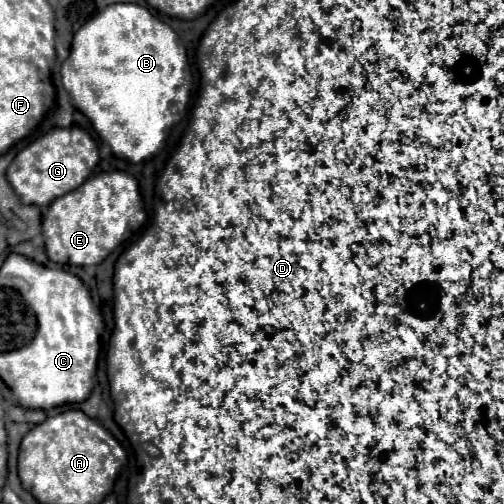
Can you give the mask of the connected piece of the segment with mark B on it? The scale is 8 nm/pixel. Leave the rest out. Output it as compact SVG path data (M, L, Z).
M111 4L87 20L73 36L71 54L61 66L61 76L65 90L91 120L101 140L111 146L115 156L129 162L141 162L163 148L172 126L185 118L193 94L193 76L187 66L185 46L165 22L139 4Z

